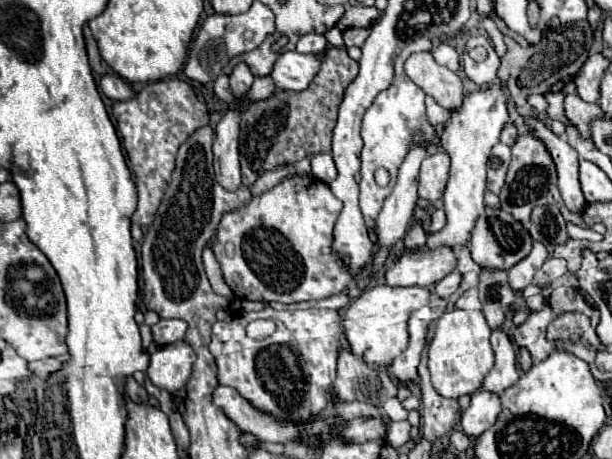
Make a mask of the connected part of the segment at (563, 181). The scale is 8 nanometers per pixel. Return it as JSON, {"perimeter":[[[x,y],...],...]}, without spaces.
{"perimeter":[[[526,116],[524,120],[530,132],[536,138],[542,138],[542,144],[546,146],[556,164],[558,190],[566,208],[574,214],[582,214],[588,204],[578,182],[578,152],[562,136],[556,136],[544,120],[536,116]]]}

